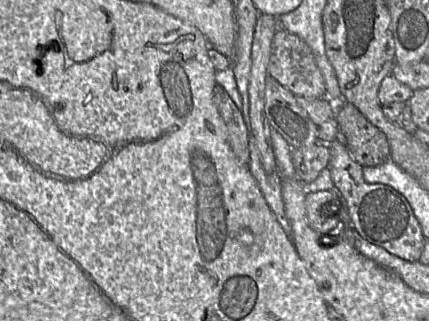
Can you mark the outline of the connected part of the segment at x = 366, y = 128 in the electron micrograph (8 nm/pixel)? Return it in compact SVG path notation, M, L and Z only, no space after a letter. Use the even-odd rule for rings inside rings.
M349 102L336 108L340 138L352 158L361 166L378 166L391 158L386 135Z

